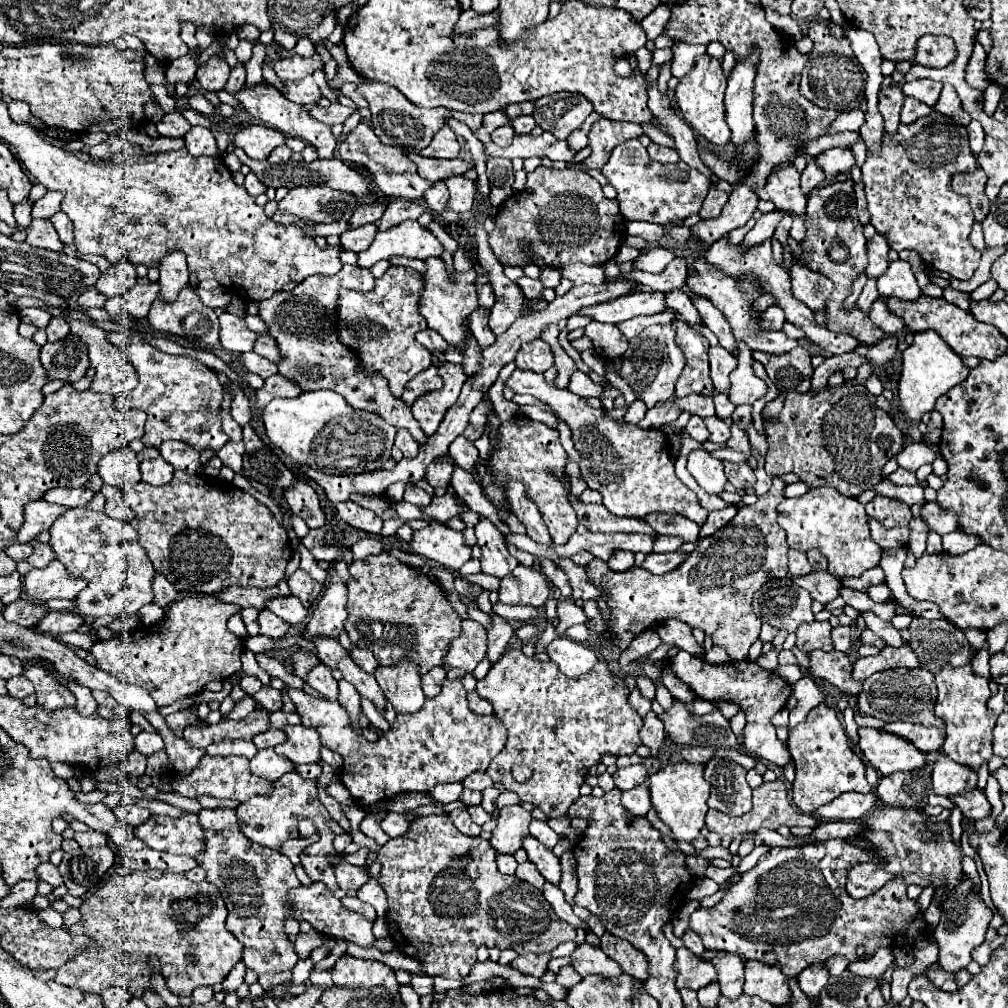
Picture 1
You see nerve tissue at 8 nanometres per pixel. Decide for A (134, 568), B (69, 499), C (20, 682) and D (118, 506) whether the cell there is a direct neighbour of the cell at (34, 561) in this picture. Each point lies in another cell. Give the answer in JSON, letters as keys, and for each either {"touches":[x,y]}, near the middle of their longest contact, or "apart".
{"A":{"touches":[52,550]},"B":"apart","C":"apart","D":"apart"}

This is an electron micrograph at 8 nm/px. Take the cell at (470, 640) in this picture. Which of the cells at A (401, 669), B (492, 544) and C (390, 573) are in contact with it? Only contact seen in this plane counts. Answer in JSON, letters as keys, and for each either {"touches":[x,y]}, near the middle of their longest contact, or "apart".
{"A":"apart","B":"apart","C":{"touches":[452,641]}}

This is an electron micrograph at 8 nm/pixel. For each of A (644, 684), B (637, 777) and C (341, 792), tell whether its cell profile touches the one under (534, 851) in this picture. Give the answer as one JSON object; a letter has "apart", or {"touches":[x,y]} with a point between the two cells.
{"A":"apart","B":"apart","C":"apart"}

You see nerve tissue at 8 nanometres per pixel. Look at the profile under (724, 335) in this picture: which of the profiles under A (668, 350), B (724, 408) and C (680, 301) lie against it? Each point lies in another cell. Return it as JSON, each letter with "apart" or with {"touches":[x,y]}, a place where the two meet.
{"A":"apart","B":"apart","C":{"touches":[696,310]}}

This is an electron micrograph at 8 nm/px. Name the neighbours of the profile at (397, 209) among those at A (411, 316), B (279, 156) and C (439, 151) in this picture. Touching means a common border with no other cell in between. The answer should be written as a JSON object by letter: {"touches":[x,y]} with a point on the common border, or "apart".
{"A":"apart","B":"apart","C":"apart"}

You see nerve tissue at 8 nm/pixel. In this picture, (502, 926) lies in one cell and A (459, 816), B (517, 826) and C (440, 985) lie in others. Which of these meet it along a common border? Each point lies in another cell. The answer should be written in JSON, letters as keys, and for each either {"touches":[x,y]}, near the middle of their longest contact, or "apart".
{"A":{"touches":[458,829]},"B":{"touches":[491,846]},"C":{"touches":[447,977]}}

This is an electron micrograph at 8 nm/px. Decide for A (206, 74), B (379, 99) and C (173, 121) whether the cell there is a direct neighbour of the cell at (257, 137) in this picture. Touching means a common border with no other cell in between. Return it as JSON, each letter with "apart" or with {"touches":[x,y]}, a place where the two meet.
{"A":"apart","B":"apart","C":"apart"}

